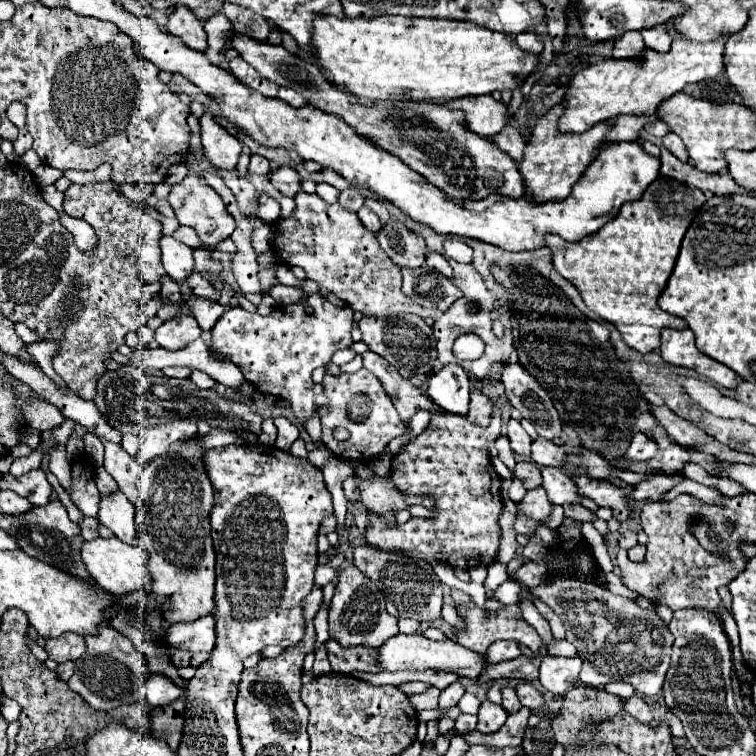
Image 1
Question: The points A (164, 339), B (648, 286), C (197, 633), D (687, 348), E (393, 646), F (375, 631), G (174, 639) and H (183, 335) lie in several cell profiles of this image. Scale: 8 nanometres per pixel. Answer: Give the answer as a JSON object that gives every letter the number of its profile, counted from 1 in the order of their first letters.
{"A":1,"B":2,"C":3,"D":4,"E":5,"F":6,"G":3,"H":1}

